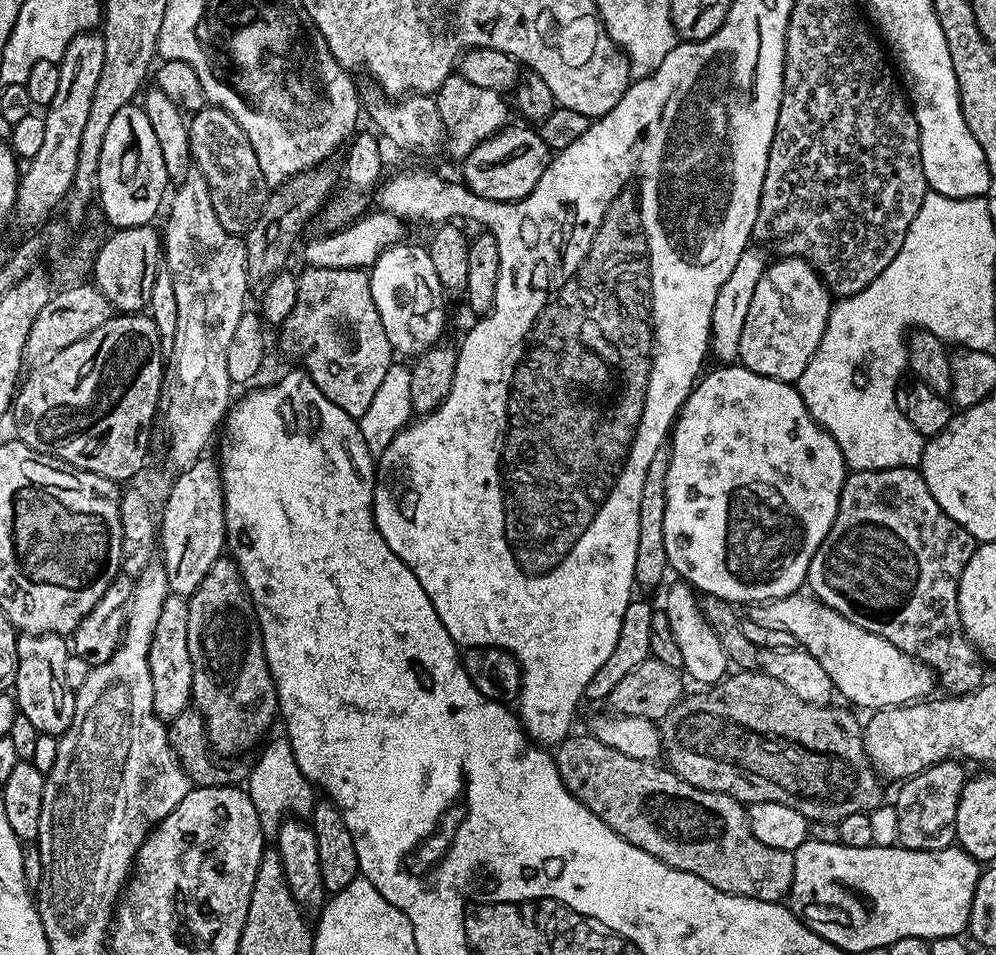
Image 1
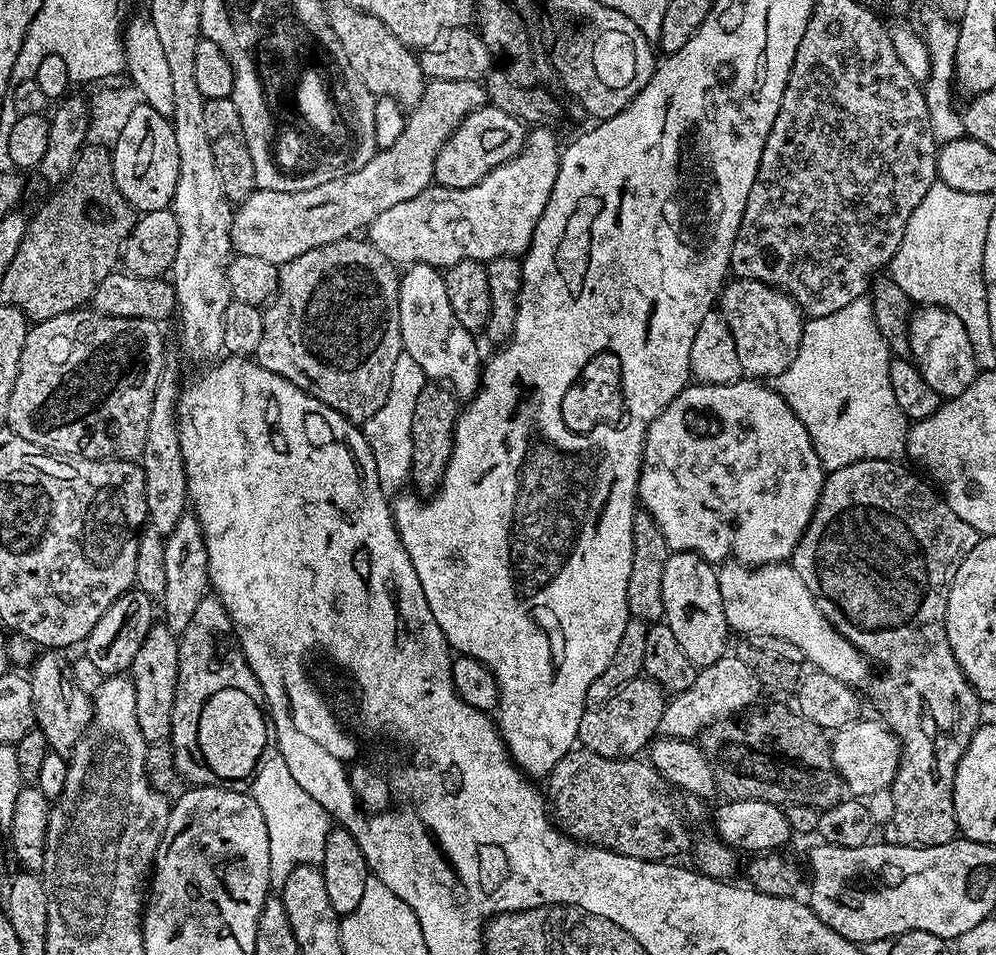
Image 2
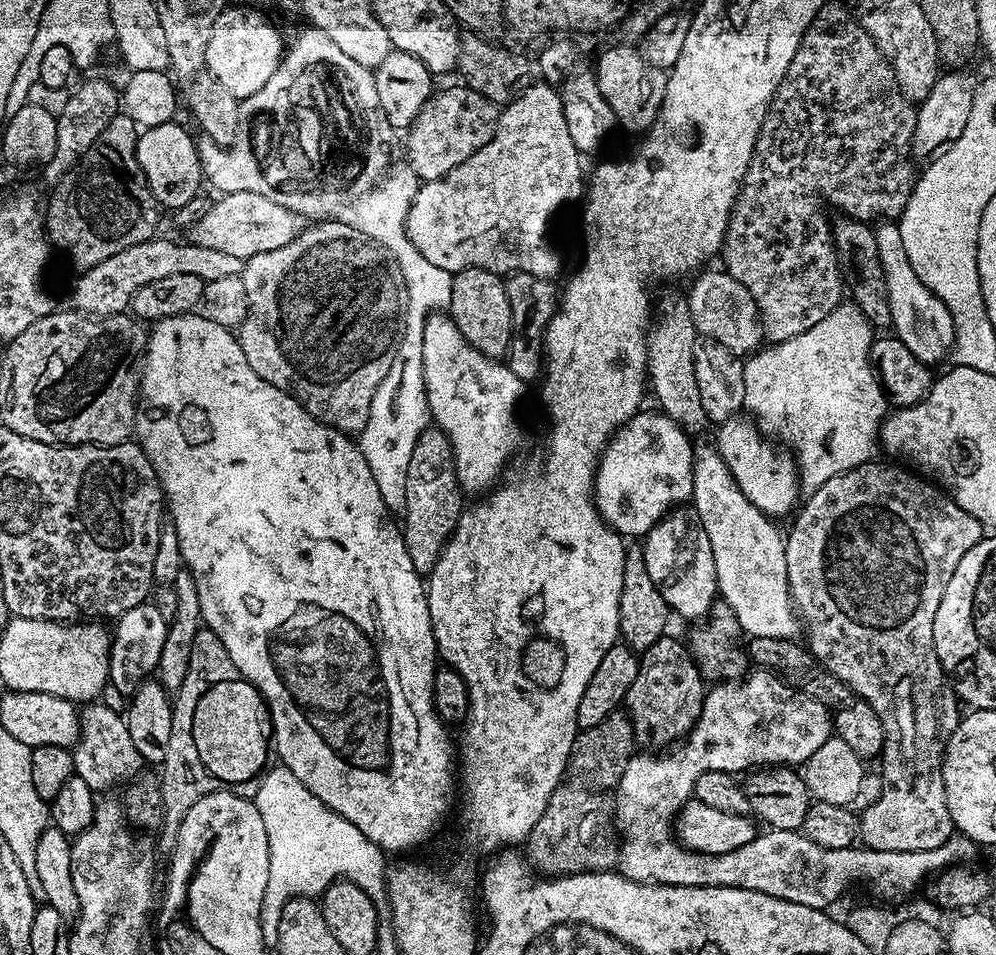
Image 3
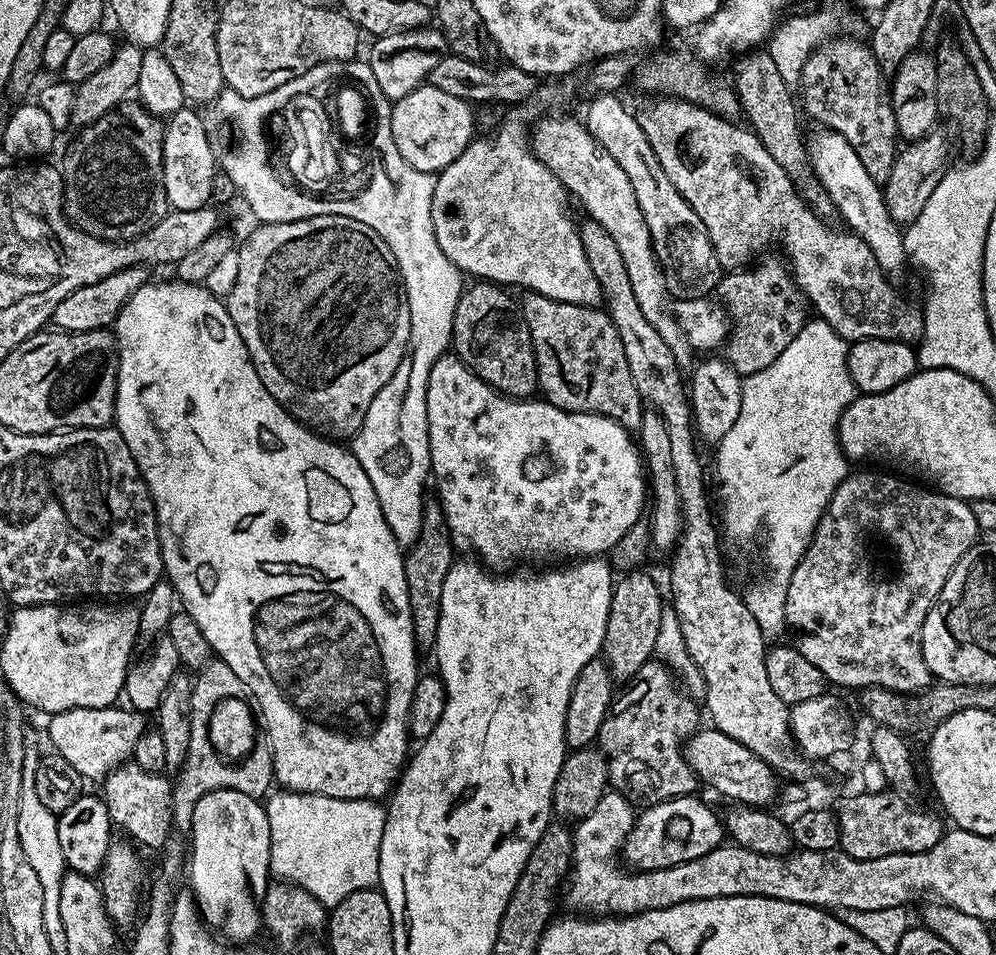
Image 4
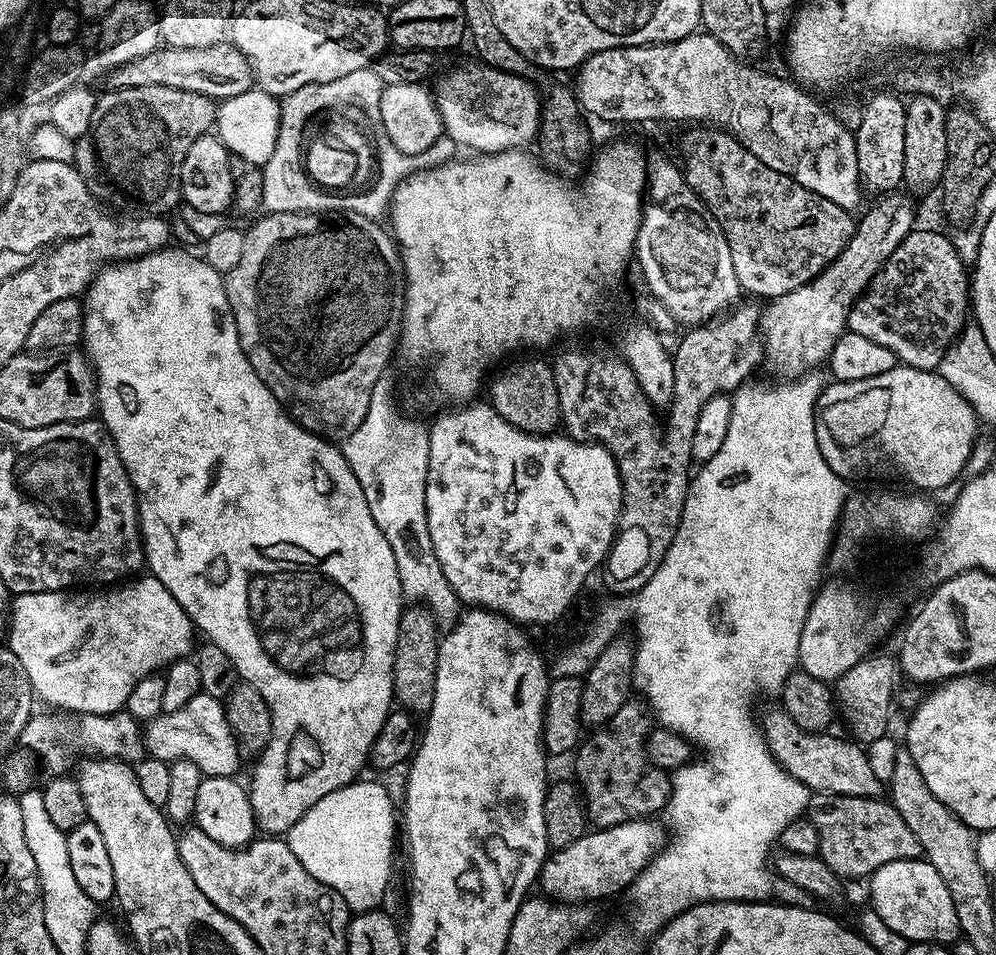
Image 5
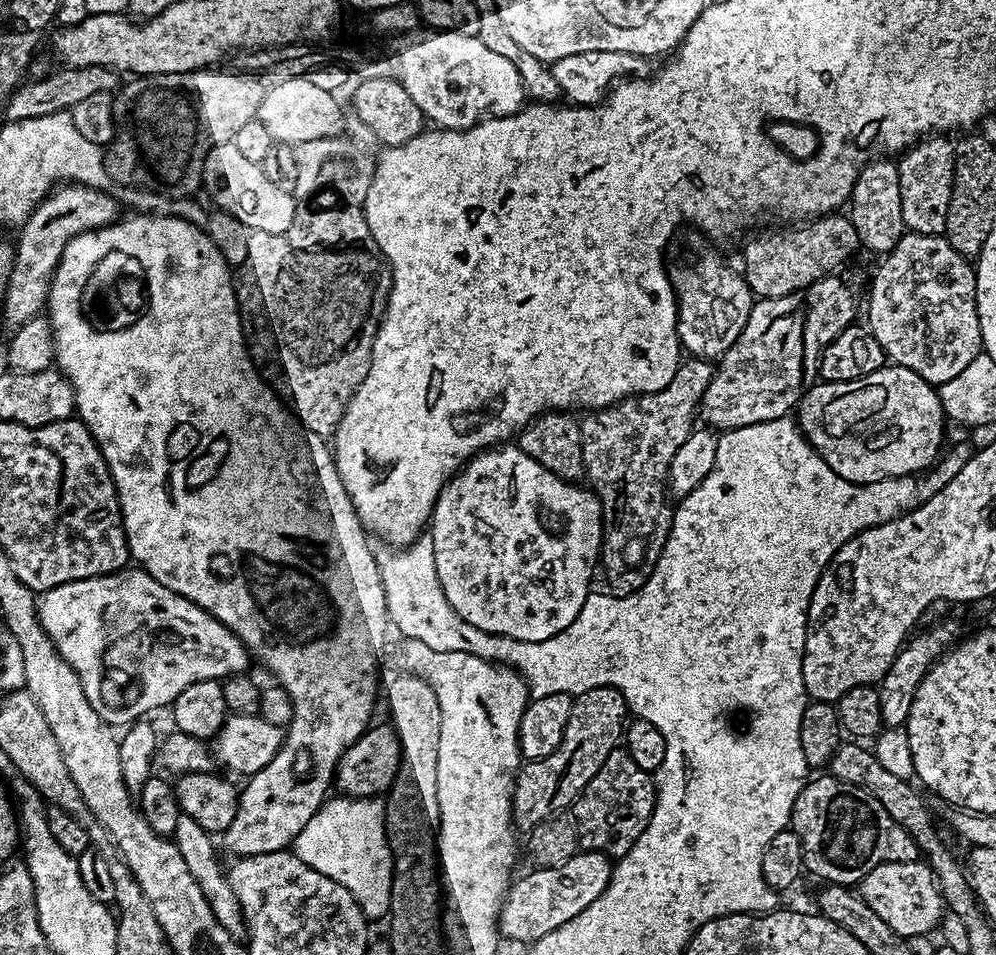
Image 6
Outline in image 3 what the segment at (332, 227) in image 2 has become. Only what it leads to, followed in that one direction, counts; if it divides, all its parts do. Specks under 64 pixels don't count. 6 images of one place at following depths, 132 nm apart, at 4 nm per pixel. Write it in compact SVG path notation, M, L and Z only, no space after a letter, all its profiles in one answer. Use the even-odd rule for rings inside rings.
M229 192L219 197L216 205L205 207L203 214L196 219L190 229L191 243L198 246L210 246L210 250L222 250L222 254L234 254L234 258L245 261L254 254L266 250L276 250L278 246L286 246L306 227L305 217L286 210L286 206L278 206L278 202L270 202L270 198L262 198L262 194L249 192Z

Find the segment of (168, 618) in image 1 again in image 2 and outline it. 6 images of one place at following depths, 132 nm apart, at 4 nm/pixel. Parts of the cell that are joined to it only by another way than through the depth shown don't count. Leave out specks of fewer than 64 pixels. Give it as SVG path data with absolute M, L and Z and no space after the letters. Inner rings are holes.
M163 622L153 623L146 634L138 654L130 669L130 679L134 686L134 714L138 714L138 730L149 744L168 740L172 735L172 715L174 714L174 694L178 686L178 646L177 633L169 630Z

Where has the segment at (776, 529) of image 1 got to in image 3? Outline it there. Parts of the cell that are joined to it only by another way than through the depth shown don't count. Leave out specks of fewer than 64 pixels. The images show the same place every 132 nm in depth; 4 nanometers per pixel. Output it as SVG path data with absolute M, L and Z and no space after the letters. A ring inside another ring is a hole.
M641 410L618 428L600 454L594 481L596 511L613 530L624 538L643 538L673 506L687 501L692 494L693 441L687 432L659 410ZM733 418L721 423L718 428L720 433L714 438L714 444L733 475L734 482L738 482L742 494L765 516L777 518L788 511L791 513L798 504L796 496L801 493L795 455L787 447L766 438L751 419L740 419Z

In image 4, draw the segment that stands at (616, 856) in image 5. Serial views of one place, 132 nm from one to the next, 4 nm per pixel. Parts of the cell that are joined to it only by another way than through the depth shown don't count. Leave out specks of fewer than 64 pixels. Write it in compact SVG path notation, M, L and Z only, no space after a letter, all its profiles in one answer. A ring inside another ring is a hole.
M699 795L683 796L666 802L647 805L637 815L622 849L622 860L629 869L637 872L662 870L702 858L714 848L725 843L726 829L721 817L708 804L699 800Z

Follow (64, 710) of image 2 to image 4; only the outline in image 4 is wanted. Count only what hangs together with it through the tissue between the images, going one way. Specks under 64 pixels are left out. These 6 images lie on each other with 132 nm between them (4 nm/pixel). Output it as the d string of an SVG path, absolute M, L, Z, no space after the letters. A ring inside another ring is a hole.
M125 762L102 781L102 799L110 814L113 825L120 828L137 845L145 849L163 849L169 843L168 835L173 835L172 823L172 786L173 781L167 775L142 770L135 762ZM129 832L129 833L128 833ZM168 840L168 841L167 841ZM145 844L145 845L144 845Z

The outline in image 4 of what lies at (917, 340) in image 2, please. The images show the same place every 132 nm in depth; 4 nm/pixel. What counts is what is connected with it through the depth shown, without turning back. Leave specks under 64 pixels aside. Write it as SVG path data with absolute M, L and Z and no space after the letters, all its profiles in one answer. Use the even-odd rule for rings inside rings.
M816 130L811 137L807 137L808 163L812 165L812 173L815 174L825 190L830 194L838 209L839 219L844 219L849 229L861 236L870 250L877 258L878 266L886 274L900 272L904 268L904 234L901 225L894 222L890 210L884 201L881 185L874 178L870 178L866 166L862 166L862 158L842 138L842 134L831 130Z

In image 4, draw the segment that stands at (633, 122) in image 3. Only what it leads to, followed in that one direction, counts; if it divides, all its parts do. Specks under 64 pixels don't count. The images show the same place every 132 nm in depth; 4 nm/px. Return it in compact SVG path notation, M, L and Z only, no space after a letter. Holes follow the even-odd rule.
M666 95L648 99L652 100L646 101L640 109L635 109L638 126L642 126L642 132L646 138L650 138L650 146L654 146L654 154L658 154L662 170L666 170L666 178L670 178L678 194L690 202L694 214L702 218L721 269L745 267L755 254L763 253L772 240L780 237L796 284L804 292L811 307L819 311L819 317L843 340L852 343L866 338L886 338L911 345L919 343L924 332L921 309L902 298L886 281L889 280L886 273L878 266L874 252L861 236L851 230L836 230L828 226L829 223L813 211L755 132L748 128L742 130L728 121L731 119L698 104L691 104L689 100Z

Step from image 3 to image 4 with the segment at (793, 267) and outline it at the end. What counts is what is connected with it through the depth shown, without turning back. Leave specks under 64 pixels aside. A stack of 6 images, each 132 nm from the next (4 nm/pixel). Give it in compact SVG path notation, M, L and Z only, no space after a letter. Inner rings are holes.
M837 34L819 44L806 58L800 75L804 108L820 123L817 125L842 134L862 158L870 178L882 186L896 161L898 133L880 62L865 41L863 44L856 39L860 38ZM761 255L745 267L725 271L718 285L731 324L728 339L722 345L722 356L741 378L766 370L810 319L810 303L796 284L789 265L768 255Z

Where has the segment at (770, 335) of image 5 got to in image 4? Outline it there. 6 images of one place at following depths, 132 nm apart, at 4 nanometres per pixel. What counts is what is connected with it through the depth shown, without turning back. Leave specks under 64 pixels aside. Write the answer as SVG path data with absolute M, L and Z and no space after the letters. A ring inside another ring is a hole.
M933 130L920 140L905 143L897 151L896 161L882 185L884 201L894 218L894 222L901 226L907 226L922 214L922 209L926 207L926 201L930 199L930 194L934 194L934 186L942 182L945 172L950 167L948 161L948 136L941 130Z

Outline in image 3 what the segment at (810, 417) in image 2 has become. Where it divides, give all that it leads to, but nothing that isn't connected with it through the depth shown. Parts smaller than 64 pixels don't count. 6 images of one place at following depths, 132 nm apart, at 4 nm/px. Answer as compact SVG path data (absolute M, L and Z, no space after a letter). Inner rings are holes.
M851 302L841 303L822 322L794 334L781 344L769 343L751 353L744 360L746 394L744 408L765 437L787 446L796 458L796 470L800 473L800 491L807 494L818 490L822 482L830 482L846 470L869 463L878 452L880 425L886 415L884 392L880 381L868 361L868 351L874 339L874 329L866 317Z

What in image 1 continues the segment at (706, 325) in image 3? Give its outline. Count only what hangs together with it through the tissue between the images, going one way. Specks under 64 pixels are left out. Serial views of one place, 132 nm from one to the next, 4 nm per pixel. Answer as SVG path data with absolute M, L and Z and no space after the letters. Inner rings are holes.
M790 256L780 258L777 264L769 263L754 286L754 298L742 326L739 363L766 378L796 381L822 342L833 303L824 281L805 260Z

